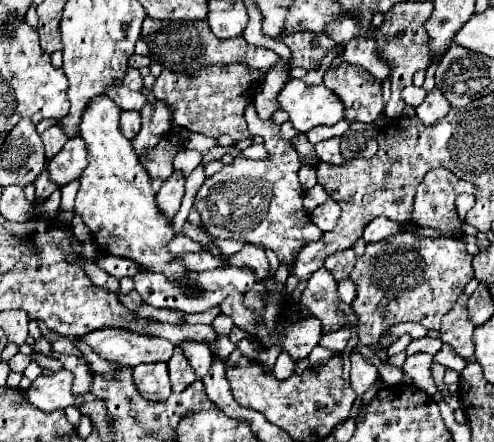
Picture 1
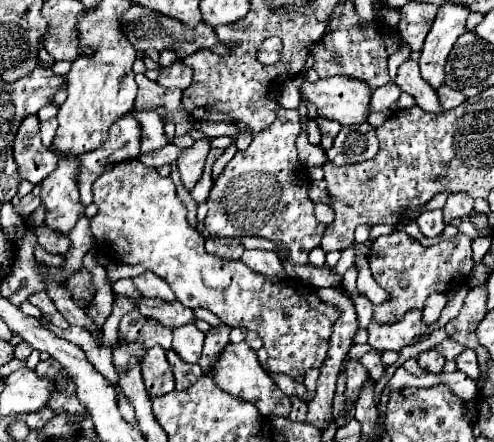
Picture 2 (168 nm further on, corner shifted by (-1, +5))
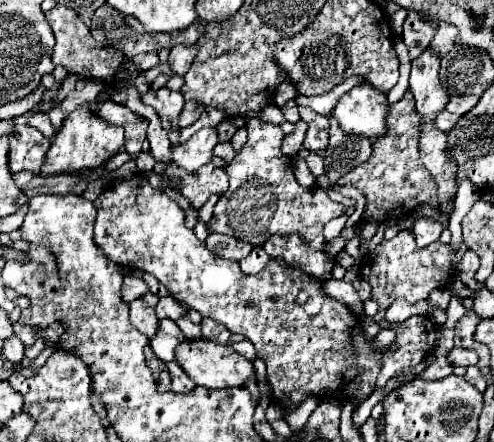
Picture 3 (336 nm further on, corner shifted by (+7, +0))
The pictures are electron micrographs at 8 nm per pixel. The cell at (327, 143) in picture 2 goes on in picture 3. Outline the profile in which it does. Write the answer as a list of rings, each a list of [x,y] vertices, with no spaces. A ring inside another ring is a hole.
[[[298,108],[300,118],[308,124],[308,134],[304,140],[304,148],[308,152],[316,152],[316,150],[324,150],[328,146],[328,118],[316,114],[312,108]]]

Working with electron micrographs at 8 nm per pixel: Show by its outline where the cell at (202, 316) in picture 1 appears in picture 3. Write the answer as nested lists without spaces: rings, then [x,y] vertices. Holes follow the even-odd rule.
[[[172,296],[160,298],[160,302],[156,306],[156,314],[158,314],[158,318],[170,318],[170,320],[178,320],[178,318],[186,316],[180,302],[176,302],[176,298],[172,298]]]

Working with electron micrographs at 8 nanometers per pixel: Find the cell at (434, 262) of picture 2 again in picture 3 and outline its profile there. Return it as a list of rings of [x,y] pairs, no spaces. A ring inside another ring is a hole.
[[[410,230],[398,232],[390,240],[382,240],[370,254],[362,258],[360,274],[372,284],[372,296],[380,304],[380,310],[386,310],[394,298],[404,298],[410,304],[428,298],[430,290],[442,288],[452,276],[452,258],[454,252],[448,244],[434,242],[426,248],[418,248],[414,234]]]

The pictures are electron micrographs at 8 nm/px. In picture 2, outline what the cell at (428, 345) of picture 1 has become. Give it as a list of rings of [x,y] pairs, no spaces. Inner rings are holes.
[[[450,337],[448,339],[444,339],[442,343],[438,343],[436,347],[434,347],[434,351],[438,351],[442,357],[446,357],[446,359],[454,359],[456,355],[460,355],[460,351],[462,351],[464,347],[462,345],[458,345],[456,341],[452,341]]]

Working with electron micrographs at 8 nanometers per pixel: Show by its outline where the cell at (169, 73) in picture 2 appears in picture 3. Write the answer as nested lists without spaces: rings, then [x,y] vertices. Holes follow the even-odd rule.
[[[174,46],[170,50],[170,60],[168,60],[172,72],[184,76],[190,70],[190,64],[194,62],[196,54],[198,54],[198,46]]]

